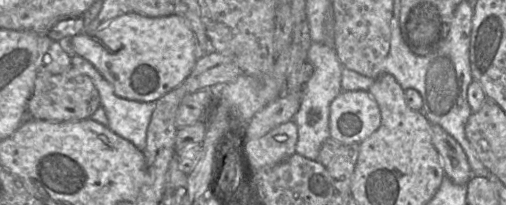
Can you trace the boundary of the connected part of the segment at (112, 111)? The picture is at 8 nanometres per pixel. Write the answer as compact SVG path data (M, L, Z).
M72 54L71 63L74 68L89 76L94 83L100 104L108 119L107 127L143 152L155 103L128 100L117 96L113 86L89 61L79 55Z

